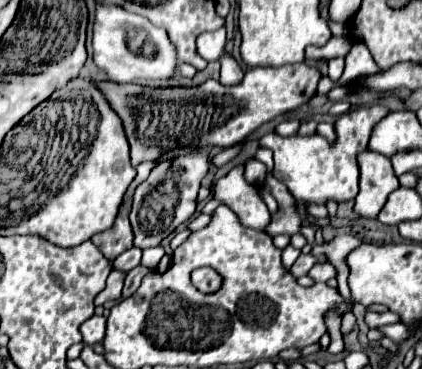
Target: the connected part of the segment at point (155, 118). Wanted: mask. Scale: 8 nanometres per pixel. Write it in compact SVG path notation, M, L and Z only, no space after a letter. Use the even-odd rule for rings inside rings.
M297 63L249 69L241 83L229 87L215 79L197 87L141 87L139 83L113 81L97 81L97 87L123 121L131 145L131 163L137 167L141 161L157 161L163 153L179 147L229 147L273 117L307 103L315 95L319 77L319 71L309 63Z

